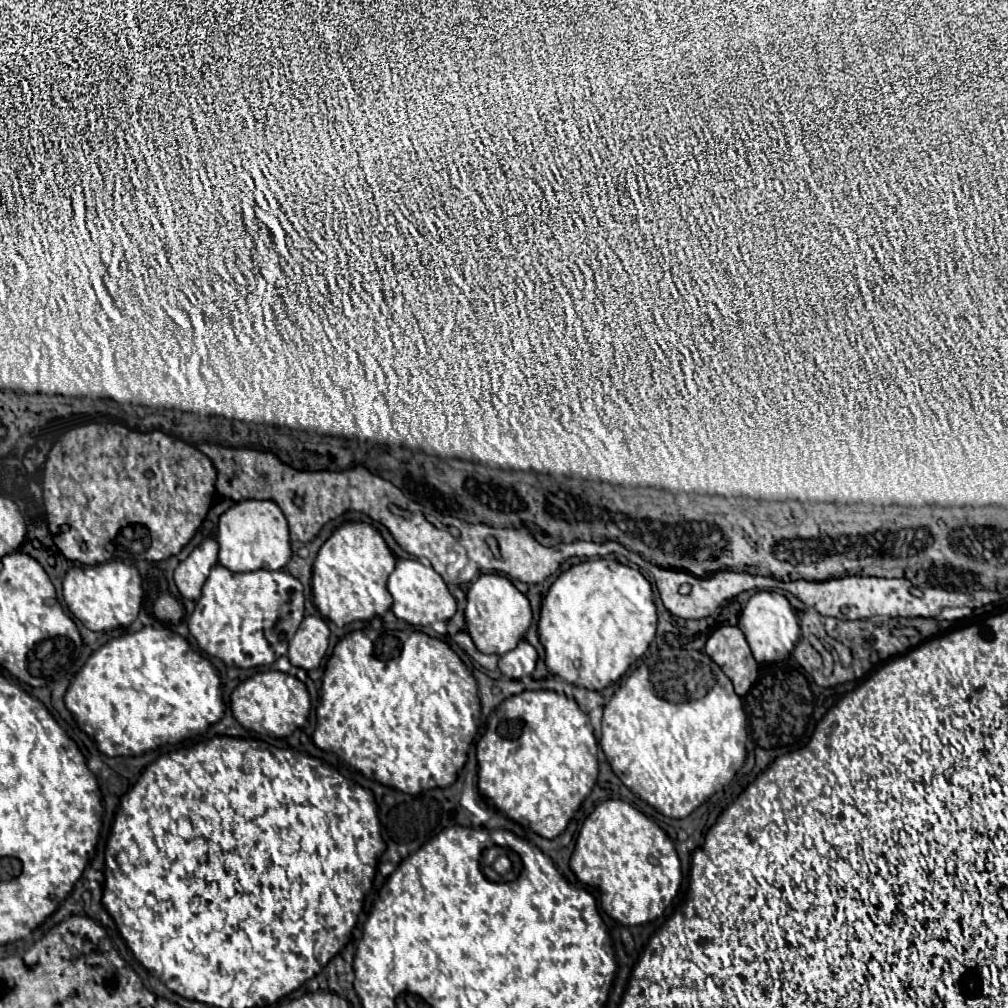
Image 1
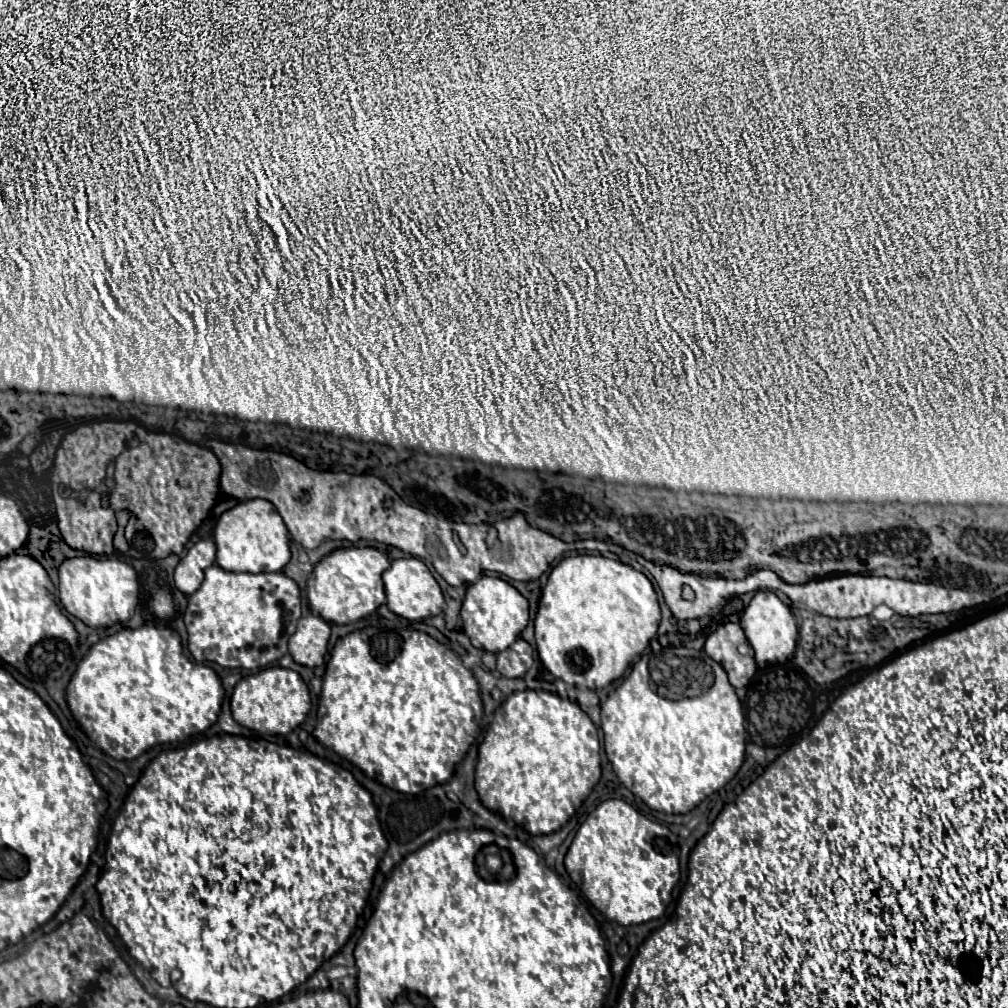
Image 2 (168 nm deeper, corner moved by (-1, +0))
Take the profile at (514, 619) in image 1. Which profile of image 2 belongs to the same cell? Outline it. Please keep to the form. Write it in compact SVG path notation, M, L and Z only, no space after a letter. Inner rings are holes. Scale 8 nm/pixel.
M484 574L478 582L468 586L460 618L464 624L464 632L470 636L474 648L484 648L486 652L498 654L506 650L526 628L530 620L528 600L506 580L499 576Z

